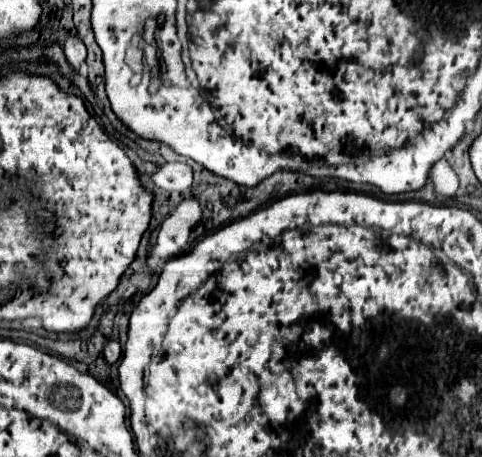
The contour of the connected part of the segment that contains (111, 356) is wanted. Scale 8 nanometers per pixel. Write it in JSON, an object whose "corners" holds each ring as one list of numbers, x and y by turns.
{"corners":[[108,341,106,345,104,345,104,359,106,359,106,363,110,363,110,365,114,365,118,359,120,359,120,353,122,353,122,349,120,349,120,343,118,341]]}

